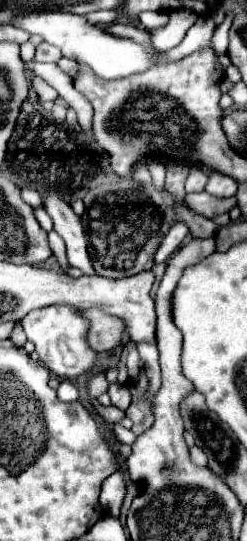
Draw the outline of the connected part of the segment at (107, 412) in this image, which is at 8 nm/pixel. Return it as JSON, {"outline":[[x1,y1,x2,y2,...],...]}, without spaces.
{"outline":[[98,403,98,405,96,405,96,411,98,411,106,421,110,421,110,423,120,423,120,421,126,417,126,413,120,411,120,409,114,407,114,405,110,405,110,407,102,407,102,405]]}

